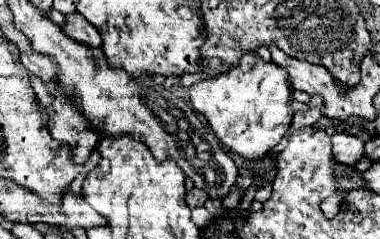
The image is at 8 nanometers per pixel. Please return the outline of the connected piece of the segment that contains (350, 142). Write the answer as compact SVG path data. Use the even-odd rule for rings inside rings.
M336 132L332 136L332 152L338 162L354 166L360 158L364 158L364 140L348 132Z

